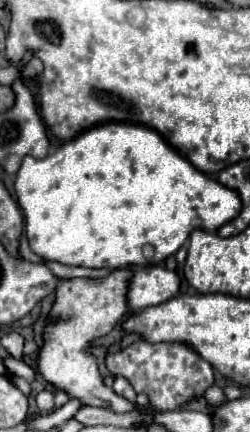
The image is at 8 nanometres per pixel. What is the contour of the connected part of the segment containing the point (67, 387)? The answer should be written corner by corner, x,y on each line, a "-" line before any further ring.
130,268
112,270
106,278
68,278
56,288
52,318
58,322
46,328
46,344
40,348
38,372
68,396
78,398
84,406
110,408
112,412
134,412
136,404
118,396
102,382
96,358
88,354
94,338
108,334
128,312
128,290
134,272

